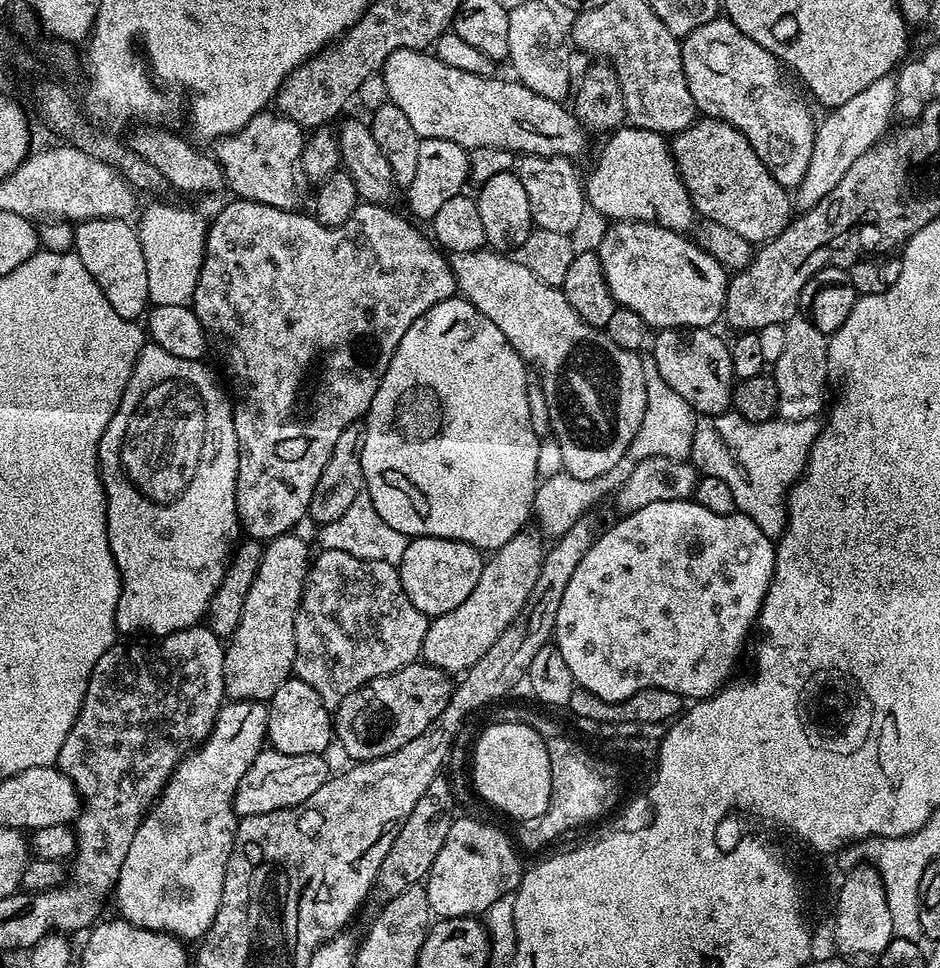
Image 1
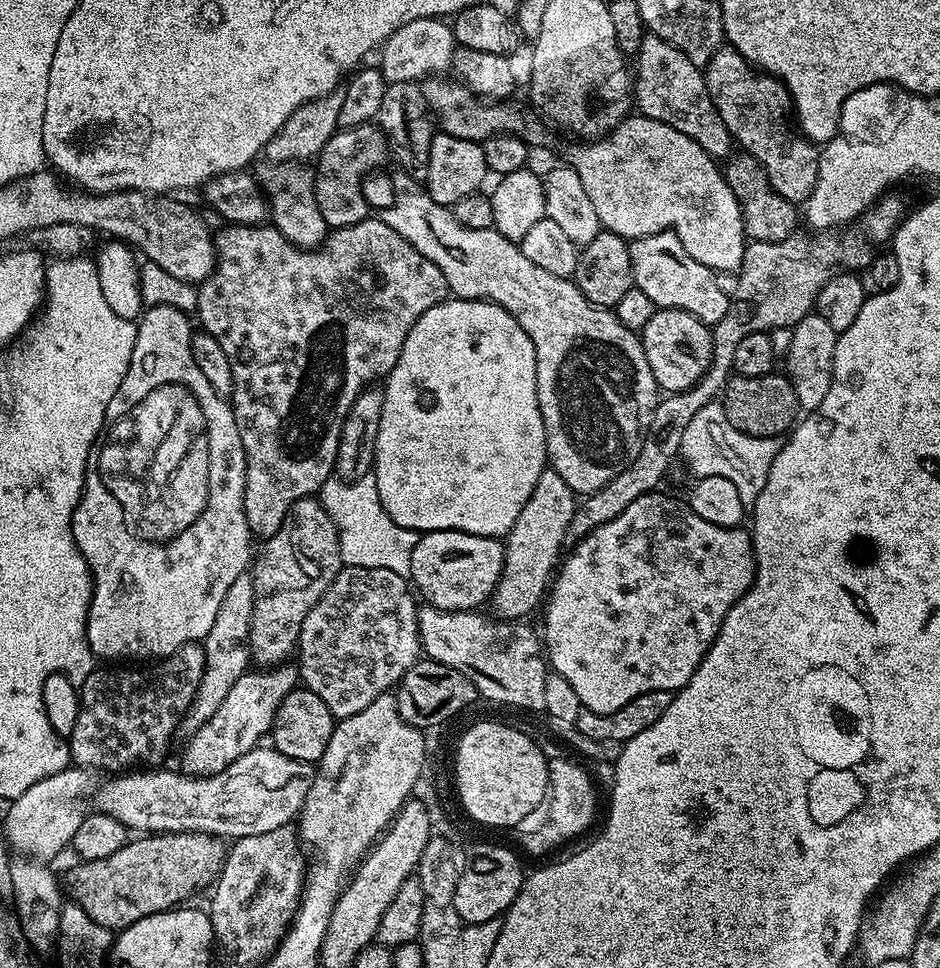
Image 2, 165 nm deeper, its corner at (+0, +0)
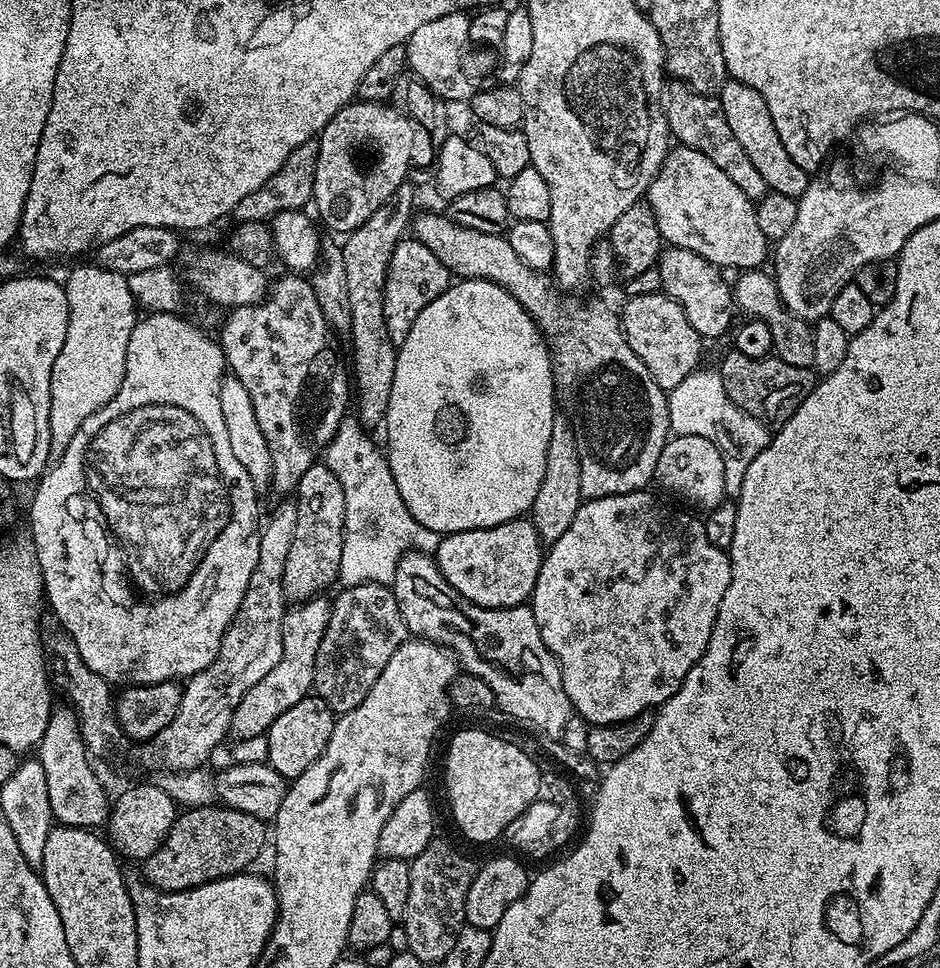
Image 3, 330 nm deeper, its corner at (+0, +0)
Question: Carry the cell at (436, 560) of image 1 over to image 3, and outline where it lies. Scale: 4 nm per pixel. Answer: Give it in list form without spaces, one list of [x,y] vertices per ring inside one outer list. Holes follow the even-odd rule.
[[[521,518],[502,522],[493,528],[475,528],[441,535],[434,559],[438,570],[442,570],[442,578],[446,578],[446,582],[450,582],[450,586],[454,586],[462,598],[487,608],[519,608],[531,597],[538,582],[538,570],[544,554],[540,531],[532,525],[531,519]]]

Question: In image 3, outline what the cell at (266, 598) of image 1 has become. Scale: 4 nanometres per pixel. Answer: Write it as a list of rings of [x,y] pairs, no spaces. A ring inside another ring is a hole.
[[[322,462],[314,463],[298,482],[295,496],[296,525],[294,542],[286,556],[284,595],[289,601],[303,602],[321,595],[327,584],[336,584],[342,562],[344,541],[344,511],[346,498],[342,498],[342,482]]]

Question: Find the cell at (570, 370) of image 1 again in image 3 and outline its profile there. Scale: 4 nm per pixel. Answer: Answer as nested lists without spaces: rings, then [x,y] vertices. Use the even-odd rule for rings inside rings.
[[[424,212],[415,217],[410,225],[415,239],[421,240],[430,251],[437,256],[438,262],[442,262],[448,267],[449,273],[453,277],[463,278],[465,280],[489,280],[498,286],[506,289],[510,295],[528,311],[530,318],[540,328],[540,333],[544,335],[544,339],[548,342],[548,351],[552,353],[552,377],[556,379],[556,394],[558,397],[559,407],[562,409],[563,415],[568,417],[572,423],[574,430],[574,438],[578,442],[578,458],[582,462],[582,494],[584,500],[597,500],[598,498],[606,498],[607,496],[617,496],[618,494],[626,494],[627,492],[638,492],[649,487],[653,483],[656,467],[658,466],[658,454],[662,454],[665,444],[670,439],[670,429],[668,426],[668,398],[665,389],[658,386],[658,382],[654,382],[654,378],[650,378],[650,370],[646,370],[646,366],[642,362],[642,358],[638,358],[638,354],[634,354],[634,350],[630,350],[630,342],[626,342],[626,334],[624,333],[624,325],[621,317],[608,304],[603,304],[600,300],[576,300],[580,298],[572,298],[568,304],[568,308],[564,305],[565,297],[562,295],[561,289],[557,288],[553,277],[548,272],[539,272],[530,266],[526,266],[526,262],[522,262],[522,258],[518,258],[518,254],[514,254],[514,246],[510,246],[507,235],[501,234],[482,234],[480,230],[470,230],[466,226],[458,226],[447,214],[440,216],[436,212]]]

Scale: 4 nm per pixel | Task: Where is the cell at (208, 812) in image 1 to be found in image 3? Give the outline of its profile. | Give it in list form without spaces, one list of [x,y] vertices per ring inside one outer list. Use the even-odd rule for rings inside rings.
[[[321,594],[310,600],[296,602],[285,611],[282,622],[282,658],[262,682],[254,682],[250,690],[238,702],[234,712],[231,735],[241,736],[244,740],[252,740],[255,736],[263,737],[270,726],[274,726],[274,718],[286,714],[294,702],[302,702],[304,696],[313,691],[314,662],[318,658],[318,646],[322,642],[322,634],[326,634],[326,622],[330,622],[332,605],[329,597]]]

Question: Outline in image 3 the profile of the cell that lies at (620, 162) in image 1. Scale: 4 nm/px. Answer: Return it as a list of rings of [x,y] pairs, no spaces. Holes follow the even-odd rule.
[[[676,146],[669,151],[647,190],[646,203],[654,210],[661,241],[674,248],[694,250],[694,254],[706,258],[721,270],[732,267],[736,270],[759,269],[769,259],[770,241],[758,226],[756,204],[746,198],[746,194],[738,190],[738,186],[734,186],[734,182],[730,182],[730,178],[726,178],[710,158],[706,158],[706,154],[698,154],[698,150]]]

